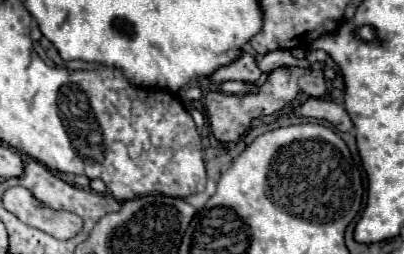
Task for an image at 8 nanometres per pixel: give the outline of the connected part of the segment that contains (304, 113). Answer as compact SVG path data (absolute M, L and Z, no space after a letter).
M307 99L301 107L295 109L301 117L313 117L323 119L337 127L339 131L353 131L353 121L343 105L333 101L321 101L321 99Z

